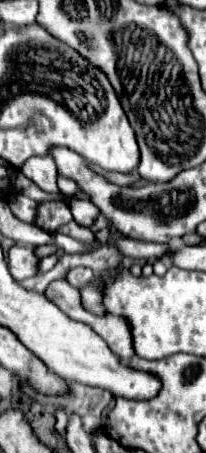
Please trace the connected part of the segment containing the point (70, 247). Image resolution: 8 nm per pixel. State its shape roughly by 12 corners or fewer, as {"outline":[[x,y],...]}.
{"outline":[[55,234],[55,242],[67,254],[83,252],[85,246],[65,234]]}

